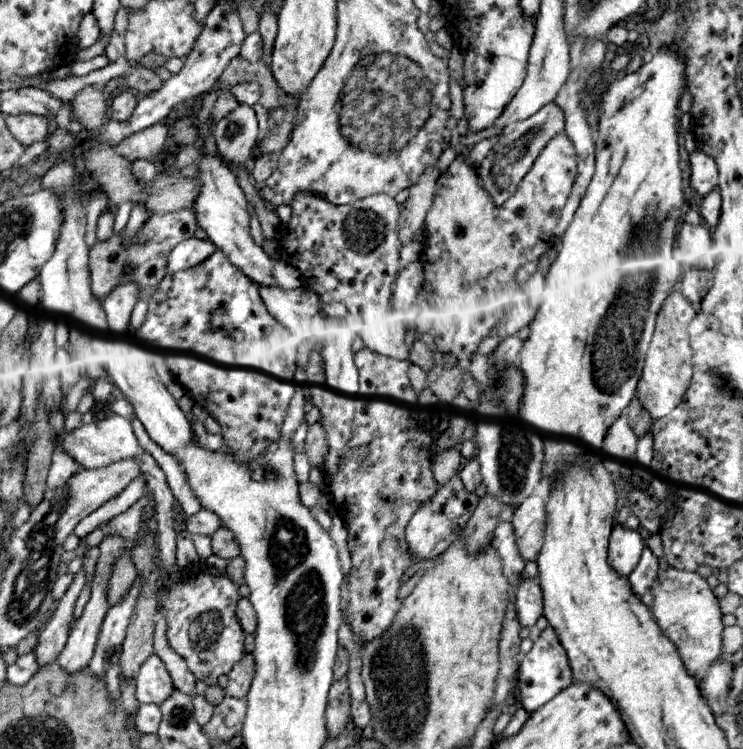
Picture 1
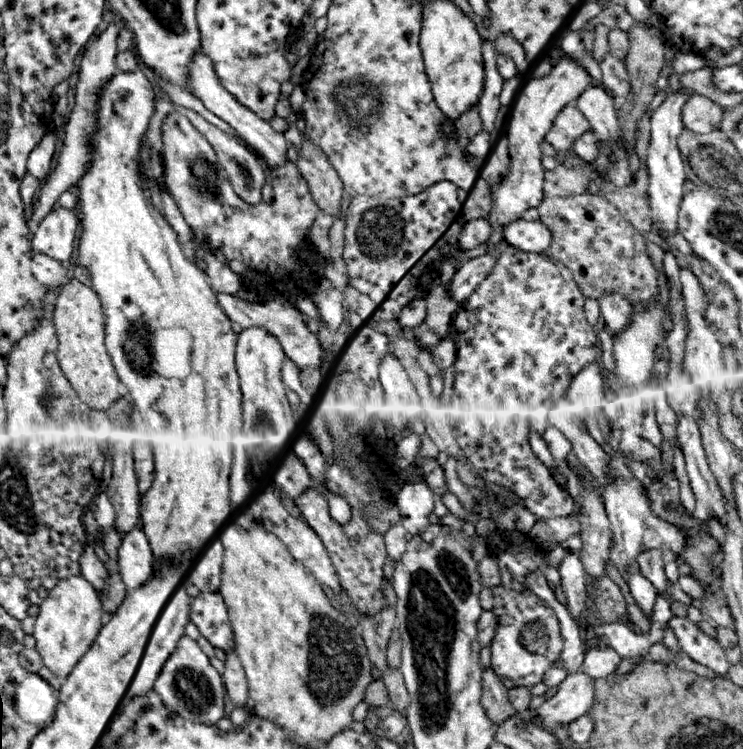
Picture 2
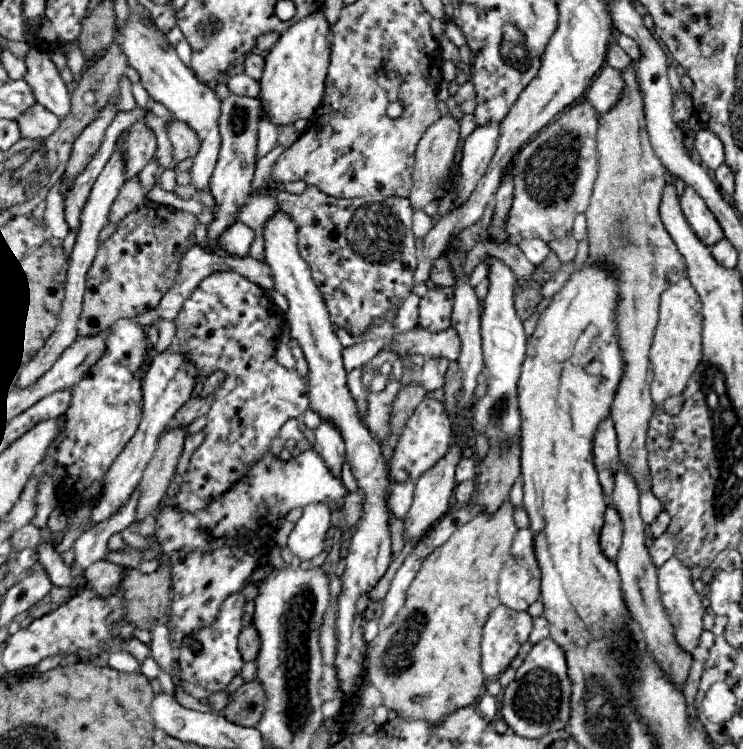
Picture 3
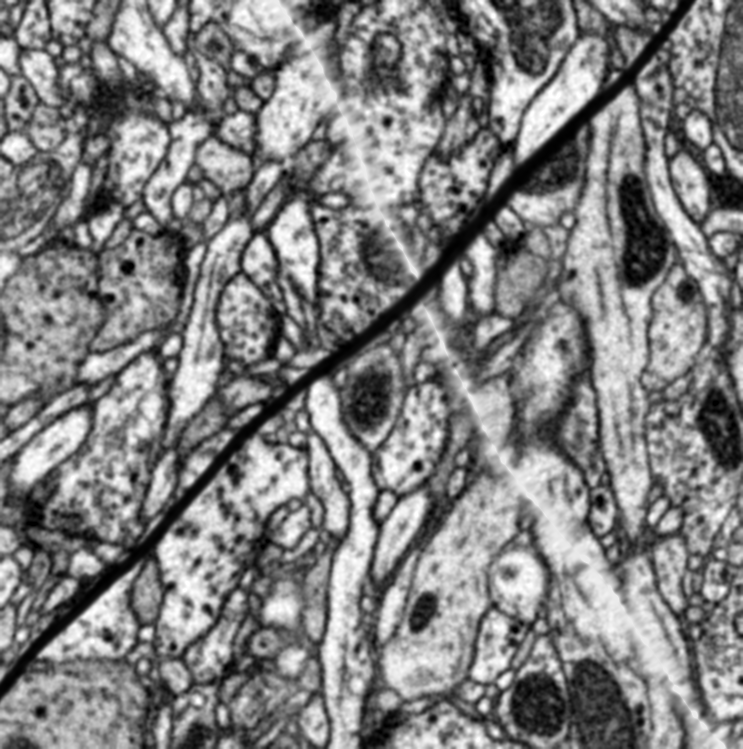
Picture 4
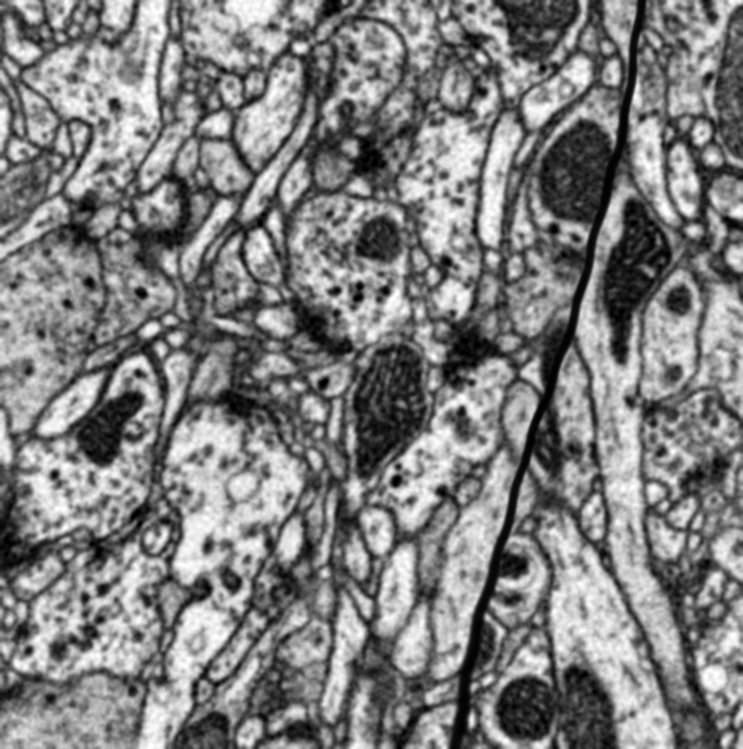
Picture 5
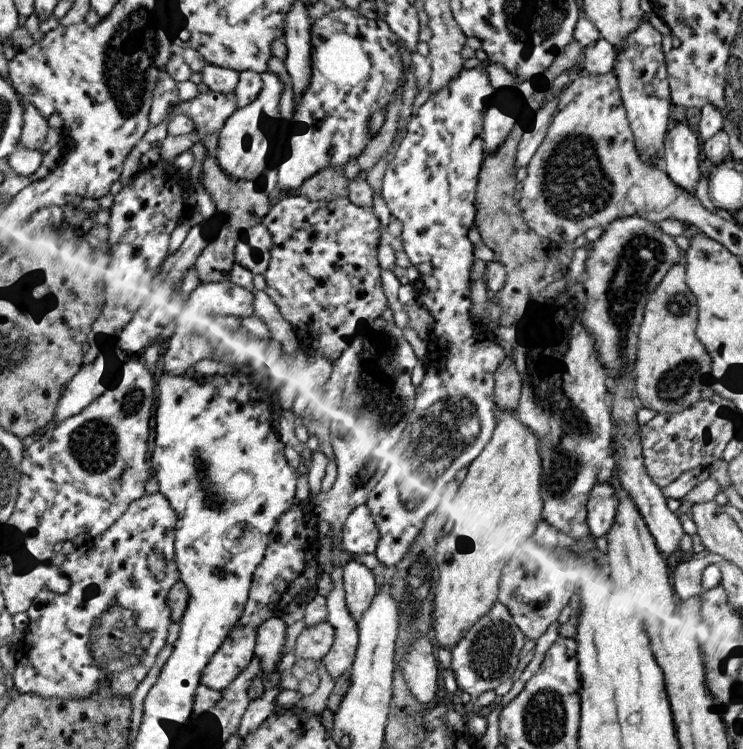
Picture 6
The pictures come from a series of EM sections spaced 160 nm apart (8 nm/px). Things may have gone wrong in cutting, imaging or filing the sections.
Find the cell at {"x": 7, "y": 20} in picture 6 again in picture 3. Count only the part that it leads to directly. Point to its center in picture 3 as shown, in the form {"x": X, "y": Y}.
{"x": 48, "y": 84}

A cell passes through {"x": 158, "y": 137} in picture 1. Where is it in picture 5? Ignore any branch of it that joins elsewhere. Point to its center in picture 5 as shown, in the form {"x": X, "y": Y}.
{"x": 220, "y": 160}

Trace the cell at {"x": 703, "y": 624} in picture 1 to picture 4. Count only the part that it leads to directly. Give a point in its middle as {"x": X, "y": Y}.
{"x": 668, "y": 557}

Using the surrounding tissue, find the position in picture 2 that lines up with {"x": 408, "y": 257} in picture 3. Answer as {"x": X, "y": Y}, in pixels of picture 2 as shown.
{"x": 347, "y": 262}

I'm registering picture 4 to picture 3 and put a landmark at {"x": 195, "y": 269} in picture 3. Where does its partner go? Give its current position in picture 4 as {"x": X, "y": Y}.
{"x": 206, "y": 281}

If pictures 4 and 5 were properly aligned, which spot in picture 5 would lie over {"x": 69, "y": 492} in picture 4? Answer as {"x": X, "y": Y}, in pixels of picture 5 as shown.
{"x": 62, "y": 480}

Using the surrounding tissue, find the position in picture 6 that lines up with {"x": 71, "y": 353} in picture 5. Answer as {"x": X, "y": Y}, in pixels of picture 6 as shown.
{"x": 71, "y": 354}

